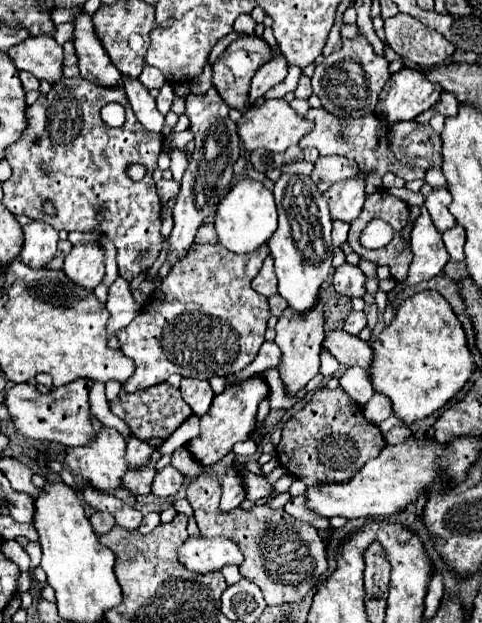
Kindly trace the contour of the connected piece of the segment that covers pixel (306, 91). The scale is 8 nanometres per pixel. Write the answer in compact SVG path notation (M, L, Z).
M300 75L300 81L298 81L298 87L294 91L294 95L298 99L308 99L312 95L312 87L310 87L310 79L306 75Z

